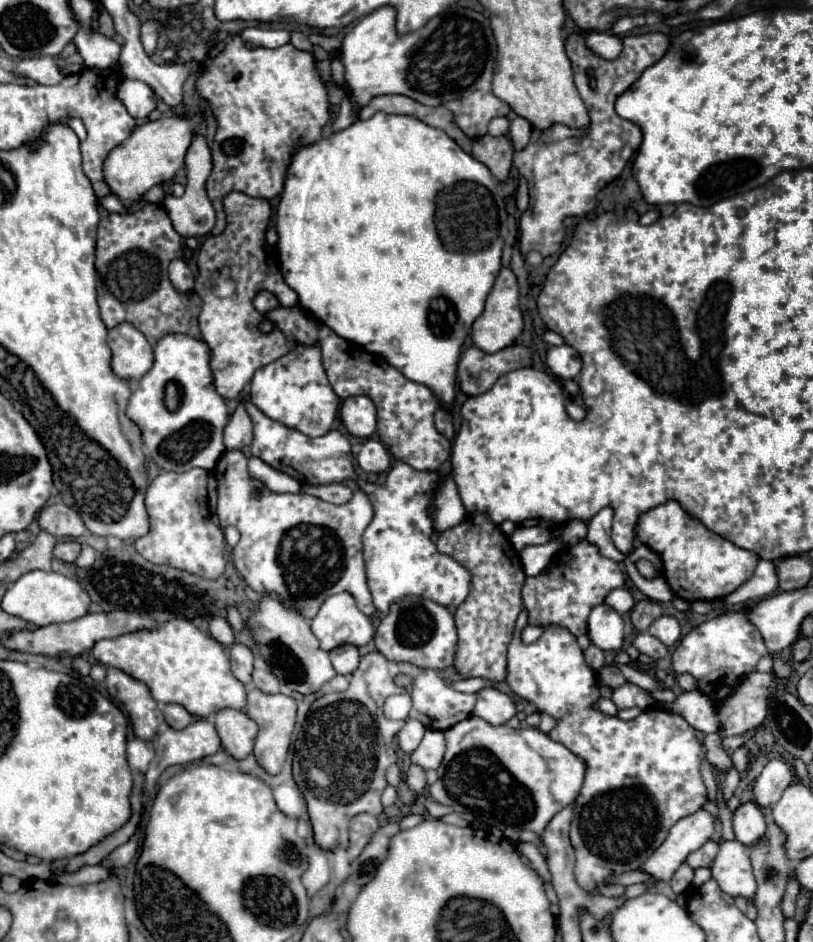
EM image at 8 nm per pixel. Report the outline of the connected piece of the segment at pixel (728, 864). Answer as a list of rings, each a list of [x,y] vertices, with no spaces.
[[[723,840],[719,844],[719,852],[713,860],[711,872],[721,890],[733,898],[743,896],[751,900],[757,892],[747,846],[739,840]]]

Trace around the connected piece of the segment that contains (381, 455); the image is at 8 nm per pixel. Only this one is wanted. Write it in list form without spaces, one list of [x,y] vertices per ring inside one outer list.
[[[367,438],[357,456],[357,462],[365,472],[385,472],[391,464],[391,456],[379,440]]]

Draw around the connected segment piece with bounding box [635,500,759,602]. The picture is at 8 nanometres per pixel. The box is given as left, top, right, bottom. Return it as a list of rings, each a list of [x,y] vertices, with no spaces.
[[[667,500],[637,520],[637,538],[655,550],[663,562],[663,578],[671,586],[673,594],[687,600],[721,600],[735,588],[739,588],[755,570],[757,554],[741,550],[723,536],[705,528],[699,518],[693,518],[677,500]]]

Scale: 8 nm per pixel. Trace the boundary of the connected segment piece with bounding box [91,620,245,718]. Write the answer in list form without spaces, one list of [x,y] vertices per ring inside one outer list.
[[[167,620],[165,624],[161,624],[153,630],[135,630],[131,634],[123,634],[119,638],[115,638],[115,640],[99,640],[99,642],[95,642],[91,654],[101,664],[119,668],[119,670],[127,672],[129,676],[145,682],[157,702],[181,704],[197,718],[207,718],[209,714],[219,712],[223,708],[237,708],[237,710],[245,708],[245,686],[233,676],[229,656],[225,654],[223,646],[213,636],[201,632],[187,620]]]

